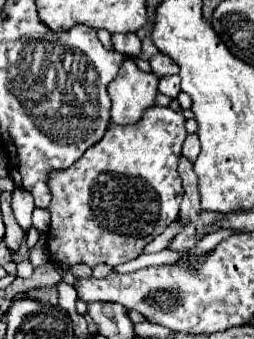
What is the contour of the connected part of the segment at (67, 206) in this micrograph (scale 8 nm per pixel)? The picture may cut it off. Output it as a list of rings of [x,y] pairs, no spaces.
[[[150,106],[134,124],[110,124],[104,138],[72,168],[50,176],[54,200],[48,206],[52,214],[48,252],[54,262],[124,264],[138,258],[142,248],[176,220],[184,196],[176,170],[186,138],[184,120],[180,112]]]

